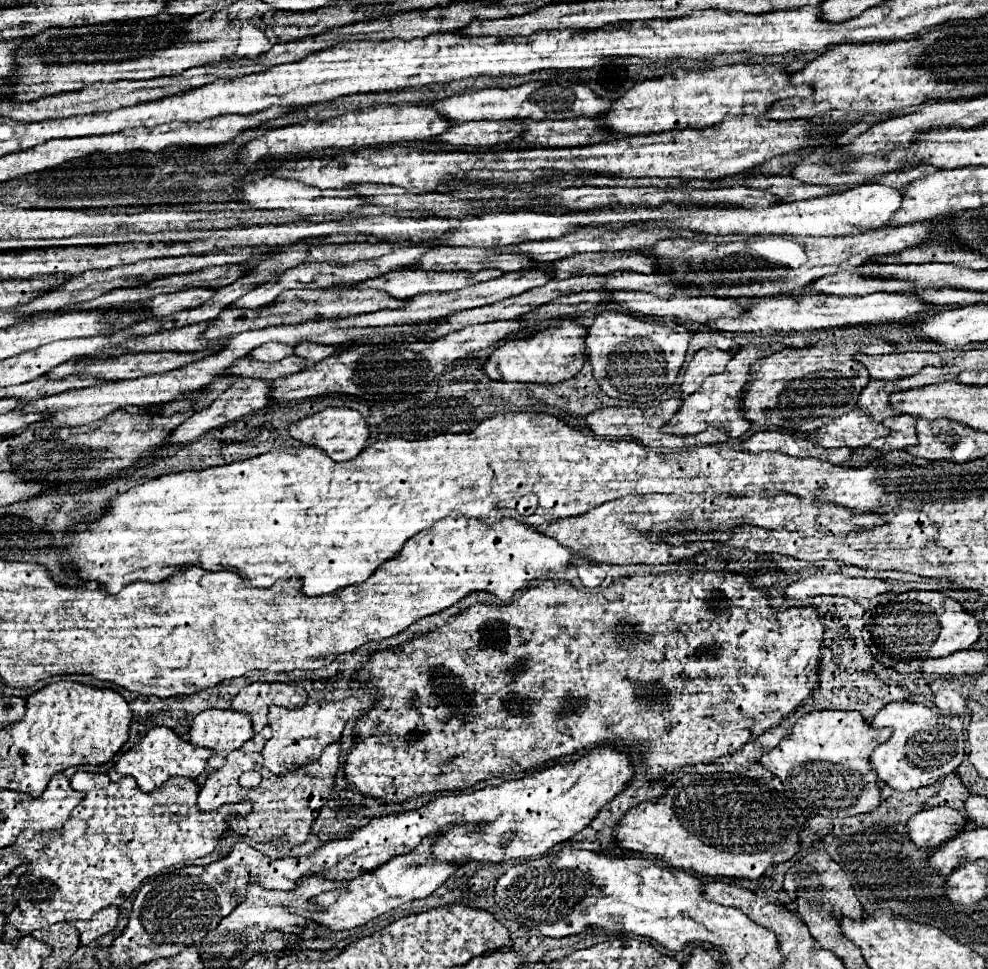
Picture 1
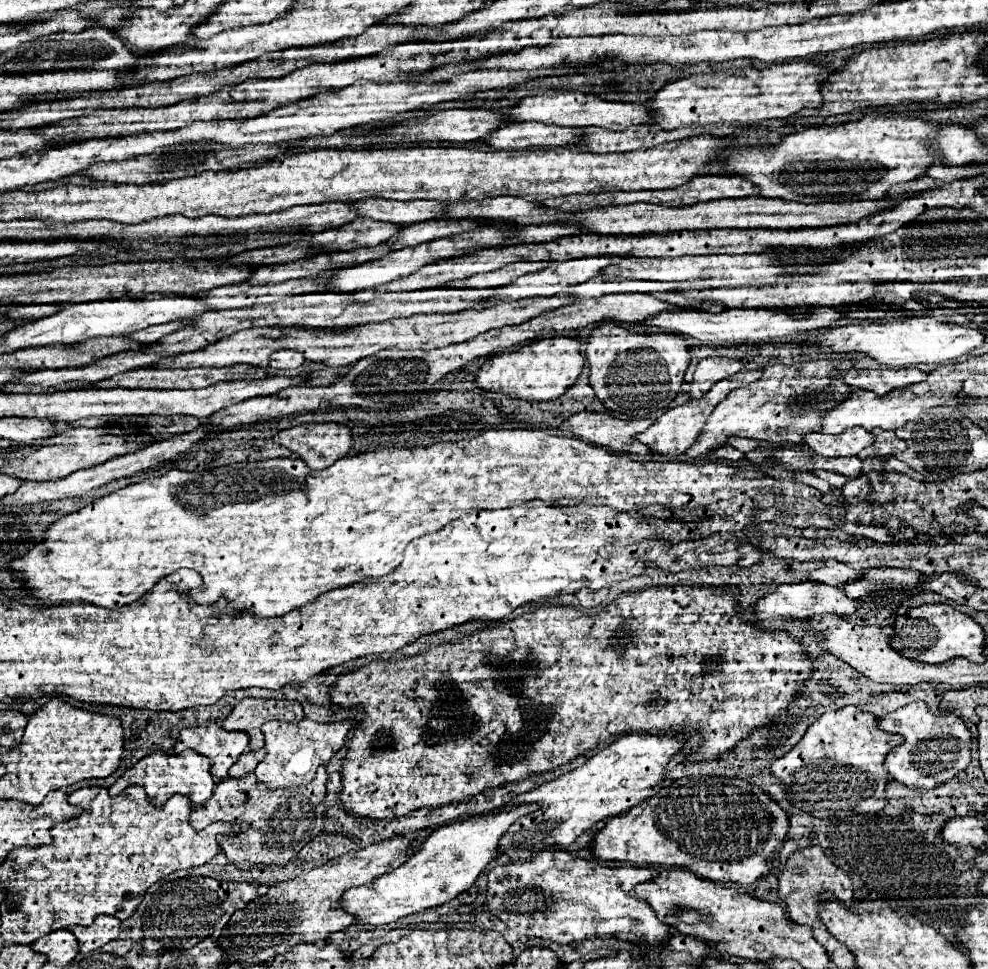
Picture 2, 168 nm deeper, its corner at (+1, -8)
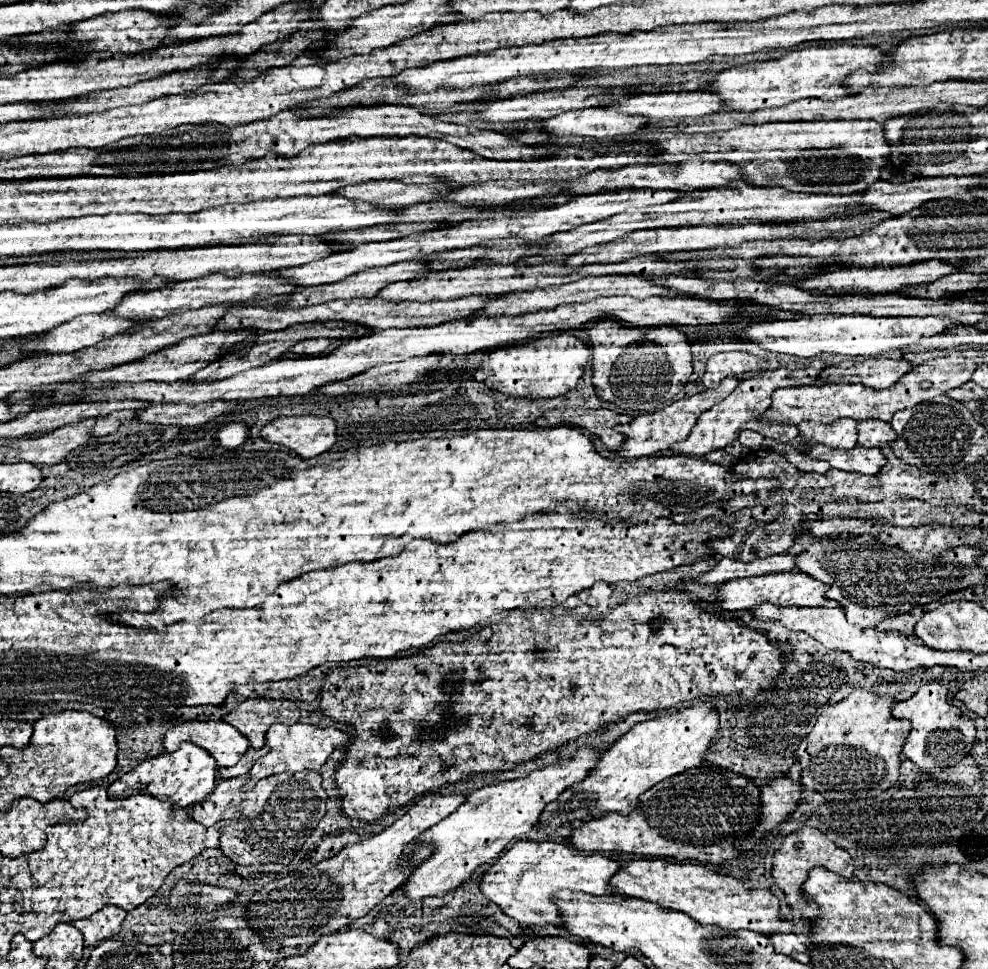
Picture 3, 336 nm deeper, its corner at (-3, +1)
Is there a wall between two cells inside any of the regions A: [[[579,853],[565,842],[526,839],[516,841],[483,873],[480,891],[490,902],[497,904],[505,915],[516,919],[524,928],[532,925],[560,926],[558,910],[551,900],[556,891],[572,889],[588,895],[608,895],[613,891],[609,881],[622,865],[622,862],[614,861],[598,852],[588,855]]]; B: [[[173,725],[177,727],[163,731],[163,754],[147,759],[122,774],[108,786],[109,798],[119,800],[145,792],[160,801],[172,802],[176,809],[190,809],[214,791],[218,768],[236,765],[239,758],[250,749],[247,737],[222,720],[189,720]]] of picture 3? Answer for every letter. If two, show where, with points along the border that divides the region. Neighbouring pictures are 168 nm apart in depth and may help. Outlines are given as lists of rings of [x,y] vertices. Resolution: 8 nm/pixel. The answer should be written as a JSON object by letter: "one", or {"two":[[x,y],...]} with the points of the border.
{"A":"one","B":{"two":[[164,752],[173,751],[184,741],[188,741],[206,750],[218,767]]}}

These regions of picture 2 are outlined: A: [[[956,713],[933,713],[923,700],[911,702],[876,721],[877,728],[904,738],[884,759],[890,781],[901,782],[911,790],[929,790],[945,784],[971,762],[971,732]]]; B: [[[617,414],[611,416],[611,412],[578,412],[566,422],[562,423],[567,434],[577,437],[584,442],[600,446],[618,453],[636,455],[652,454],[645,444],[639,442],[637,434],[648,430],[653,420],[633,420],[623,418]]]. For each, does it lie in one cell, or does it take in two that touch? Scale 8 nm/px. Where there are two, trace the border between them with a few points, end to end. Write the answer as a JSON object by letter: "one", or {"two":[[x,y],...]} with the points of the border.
{"A":"one","B":"one"}

